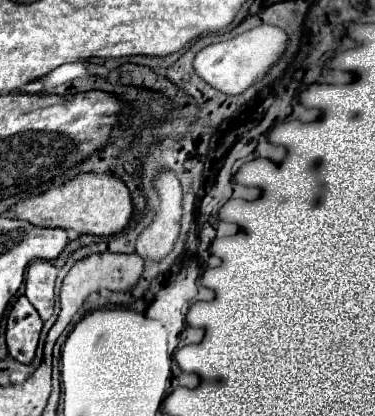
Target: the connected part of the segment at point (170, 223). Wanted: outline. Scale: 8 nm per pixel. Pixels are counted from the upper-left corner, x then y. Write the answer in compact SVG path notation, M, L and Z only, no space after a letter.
M163 170L155 182L161 206L153 224L137 238L137 254L149 264L159 262L171 254L175 240L179 238L181 216L183 216L183 192L173 172Z

